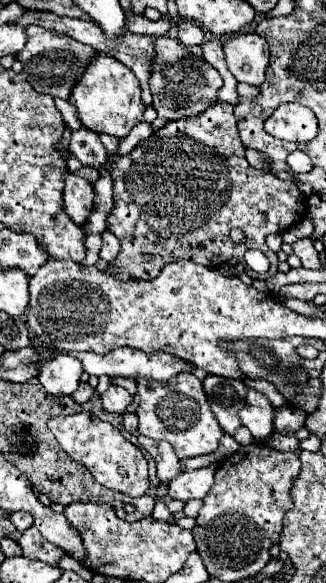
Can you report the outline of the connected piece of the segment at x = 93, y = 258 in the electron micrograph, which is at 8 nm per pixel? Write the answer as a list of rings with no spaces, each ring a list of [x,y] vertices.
[[[90,234],[86,236],[86,256],[84,256],[84,262],[80,262],[80,266],[90,266],[90,264],[96,264],[98,262],[98,250],[102,246],[102,240],[100,240],[100,234]]]

